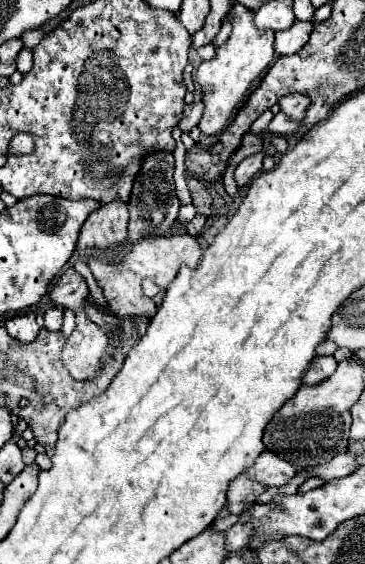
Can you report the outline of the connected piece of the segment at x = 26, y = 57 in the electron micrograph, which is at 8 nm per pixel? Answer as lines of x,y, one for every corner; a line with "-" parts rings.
22,48
22,52
20,52
18,58
16,58
16,64
18,64
18,70
20,70
22,74
30,72
30,68
32,68
32,52
30,52
28,48

